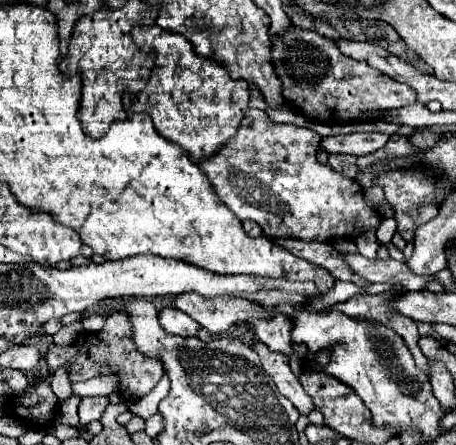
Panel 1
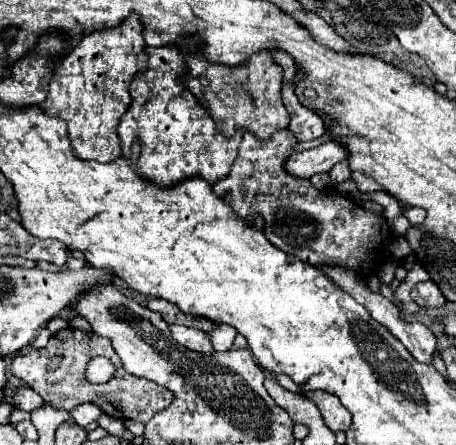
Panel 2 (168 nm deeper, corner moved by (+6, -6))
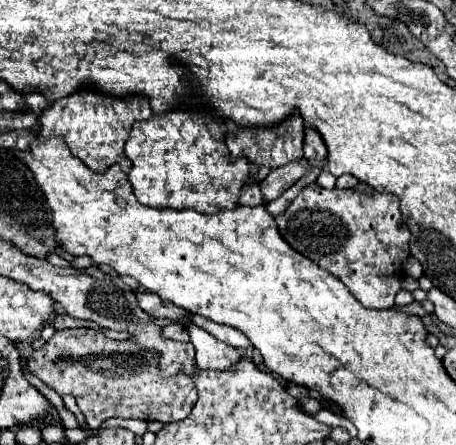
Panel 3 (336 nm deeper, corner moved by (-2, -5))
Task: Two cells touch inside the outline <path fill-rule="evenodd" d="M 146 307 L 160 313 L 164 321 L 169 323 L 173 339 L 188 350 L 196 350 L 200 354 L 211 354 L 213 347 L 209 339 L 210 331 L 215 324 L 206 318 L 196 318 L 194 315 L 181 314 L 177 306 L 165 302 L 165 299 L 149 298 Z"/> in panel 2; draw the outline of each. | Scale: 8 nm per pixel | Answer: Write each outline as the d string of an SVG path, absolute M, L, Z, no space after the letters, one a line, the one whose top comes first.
M149 298L146 303L146 307L160 313L164 321L169 324L187 325L191 327L198 327L201 331L210 334L215 324L208 322L206 318L196 318L194 315L181 314L177 306L173 306L172 303L165 302L165 299Z
M169 324L170 332L180 346L187 347L188 350L196 350L200 354L211 354L213 347L209 339L209 334L201 331L198 327L187 325Z

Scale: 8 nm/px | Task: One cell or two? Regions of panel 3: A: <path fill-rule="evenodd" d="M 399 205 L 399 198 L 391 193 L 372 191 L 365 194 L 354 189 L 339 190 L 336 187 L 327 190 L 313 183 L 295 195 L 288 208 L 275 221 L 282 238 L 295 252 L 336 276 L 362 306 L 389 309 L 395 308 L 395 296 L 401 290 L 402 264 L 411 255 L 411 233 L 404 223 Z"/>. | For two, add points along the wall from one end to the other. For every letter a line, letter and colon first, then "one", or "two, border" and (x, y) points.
A: one

